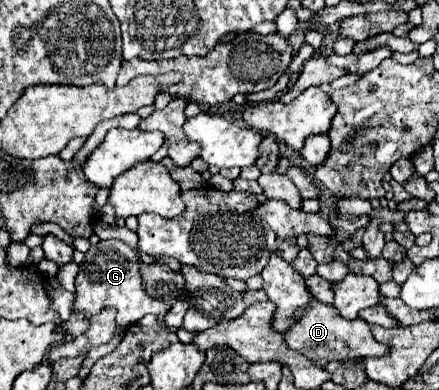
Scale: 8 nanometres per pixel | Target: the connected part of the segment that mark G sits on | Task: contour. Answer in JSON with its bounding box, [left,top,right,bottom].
[73,239,169,327]

